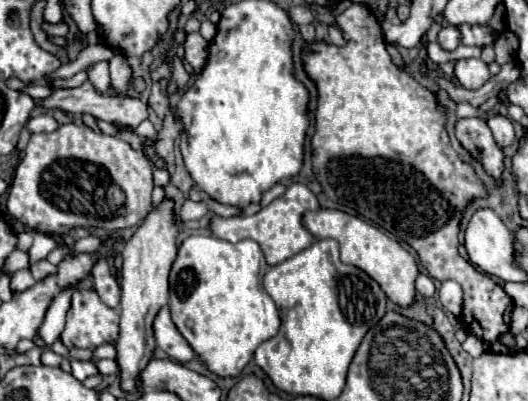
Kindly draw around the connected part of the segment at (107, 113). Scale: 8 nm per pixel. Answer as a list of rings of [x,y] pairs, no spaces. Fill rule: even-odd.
[[[86,80],[72,90],[54,90],[48,98],[40,100],[44,110],[62,110],[66,114],[92,114],[106,122],[122,122],[128,126],[140,126],[148,118],[148,106],[132,96],[100,94]]]

